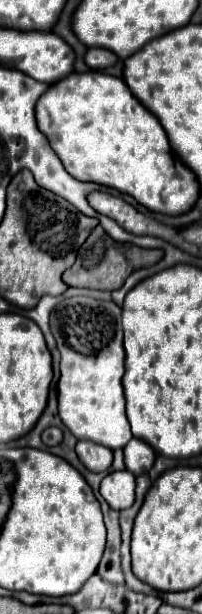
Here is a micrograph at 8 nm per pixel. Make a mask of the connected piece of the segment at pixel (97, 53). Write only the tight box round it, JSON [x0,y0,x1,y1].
[85,49,117,69]

